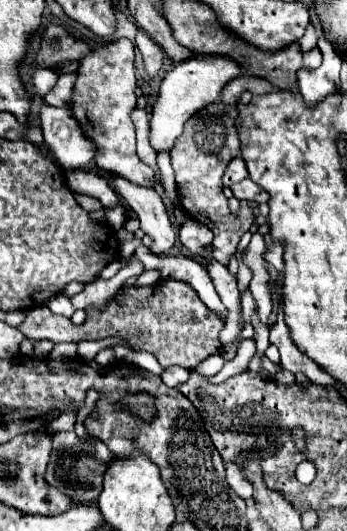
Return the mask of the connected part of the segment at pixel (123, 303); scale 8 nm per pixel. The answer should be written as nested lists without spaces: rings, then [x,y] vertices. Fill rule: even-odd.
[[[162,279],[152,287],[130,287],[120,289],[106,307],[88,307],[86,321],[74,325],[69,318],[52,313],[46,305],[28,311],[24,323],[18,331],[30,341],[48,339],[52,343],[78,343],[84,339],[106,339],[122,337],[134,351],[152,353],[162,367],[180,365],[194,369],[200,361],[210,355],[220,353],[222,345],[218,333],[222,331],[222,321],[200,301],[196,291],[182,281]]]

